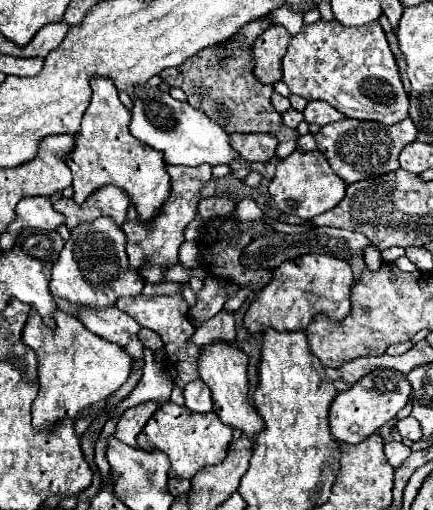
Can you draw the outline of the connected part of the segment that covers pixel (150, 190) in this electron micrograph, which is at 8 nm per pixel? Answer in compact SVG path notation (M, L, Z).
M108 78L92 80L92 100L82 118L80 134L76 134L76 146L68 156L66 164L74 176L74 202L84 204L86 198L100 190L106 184L112 184L128 194L142 224L148 224L164 206L166 198L172 192L172 182L166 172L166 164L162 154L146 144L140 144L130 134L130 118L132 114L124 108L118 98L118 92Z

